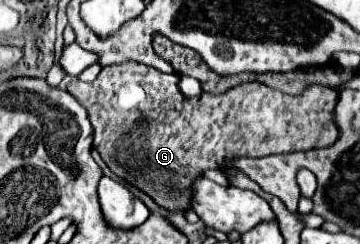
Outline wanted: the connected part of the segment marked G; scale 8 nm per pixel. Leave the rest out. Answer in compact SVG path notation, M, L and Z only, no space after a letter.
M125 61L121 65L103 67L93 83L71 81L67 91L87 109L95 129L93 145L107 167L125 183L147 193L159 207L175 213L191 209L193 183L203 177L207 169L221 169L221 165L241 157L265 157L273 153L331 147L341 133L333 119L339 93L321 85L313 85L303 95L291 97L271 89L269 85L253 81L237 85L221 95L201 93L195 99L185 99L177 87L175 73L161 73L143 63Z

